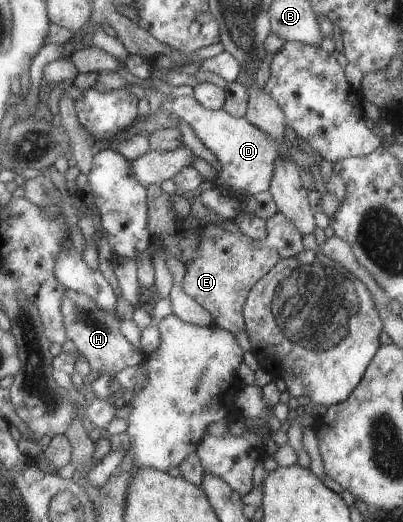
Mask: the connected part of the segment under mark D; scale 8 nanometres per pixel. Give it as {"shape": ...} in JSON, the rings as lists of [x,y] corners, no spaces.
{"shape":[[[192,95],[174,98],[169,102],[169,107],[179,120],[183,120],[190,126],[196,138],[217,158],[221,169],[214,184],[220,189],[226,189],[232,193],[246,190],[250,194],[267,190],[273,173],[273,162],[282,153],[291,156],[298,168],[304,167],[310,170],[309,166],[318,166],[320,162],[320,157],[309,156],[299,147],[290,146],[286,140],[274,141],[252,126],[244,117],[230,116],[222,107],[204,108]]]}

